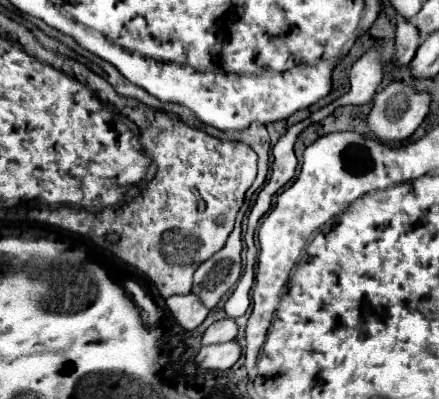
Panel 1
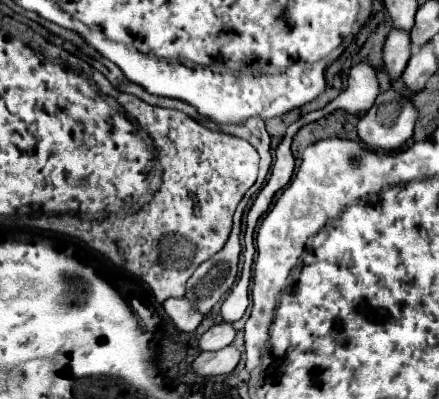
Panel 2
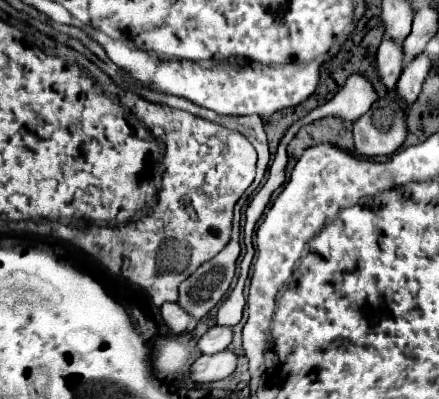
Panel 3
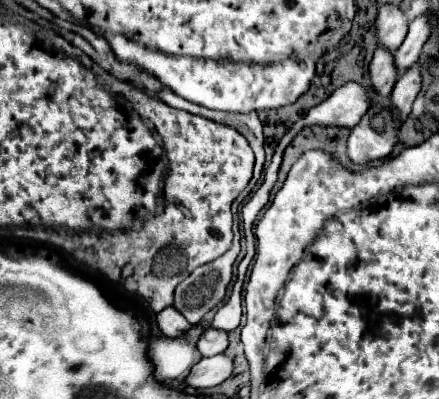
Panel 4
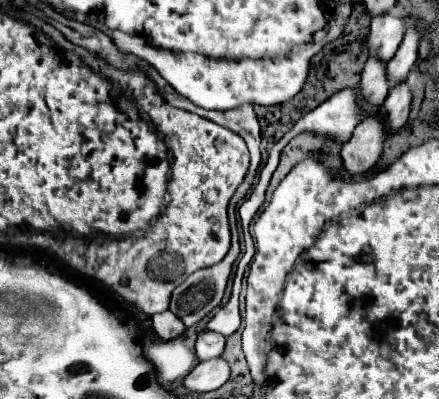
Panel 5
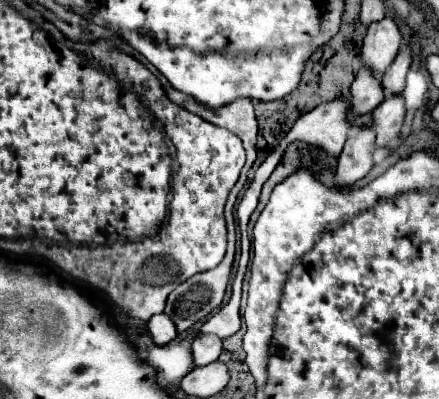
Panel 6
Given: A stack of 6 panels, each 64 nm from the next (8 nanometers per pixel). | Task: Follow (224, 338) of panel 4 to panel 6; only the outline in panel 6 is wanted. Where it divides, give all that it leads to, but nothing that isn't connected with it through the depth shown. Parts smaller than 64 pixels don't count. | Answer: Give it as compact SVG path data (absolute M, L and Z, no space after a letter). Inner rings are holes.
M200 334L192 344L192 354L194 354L196 366L216 362L220 352L222 352L222 340L214 334Z

